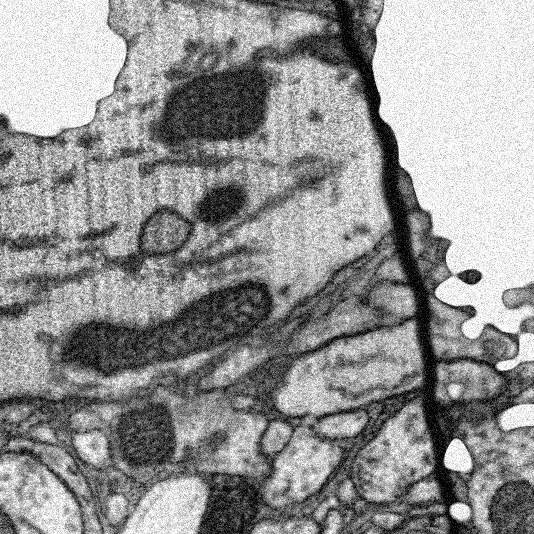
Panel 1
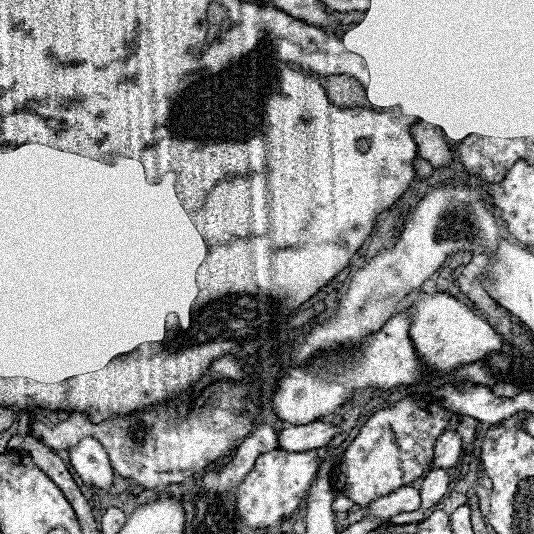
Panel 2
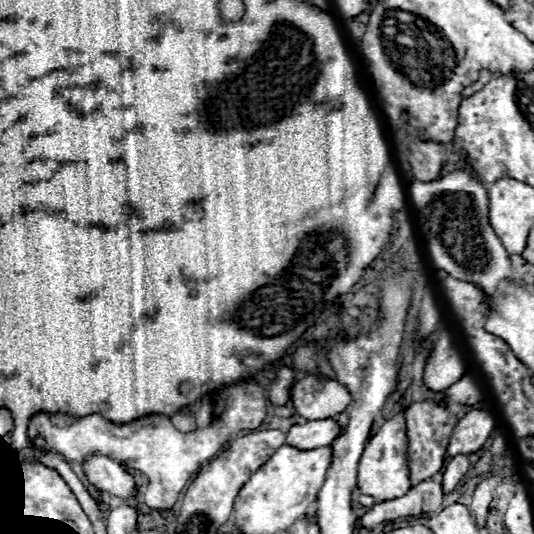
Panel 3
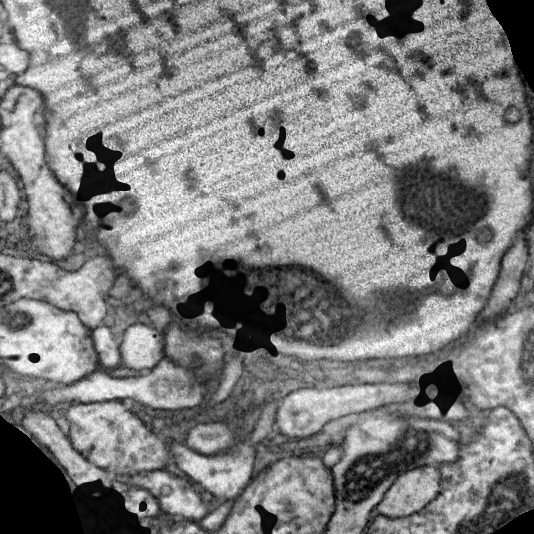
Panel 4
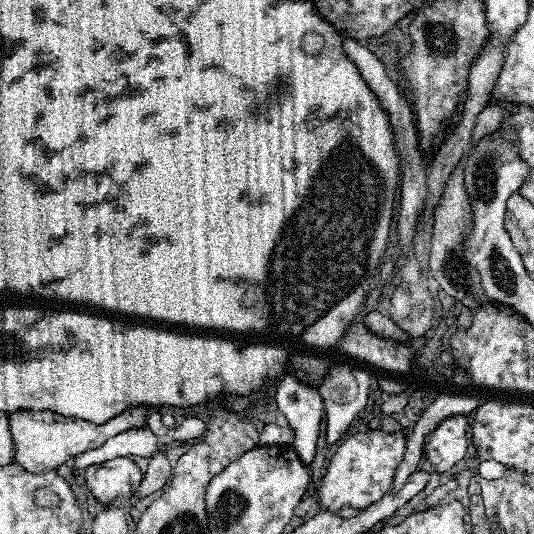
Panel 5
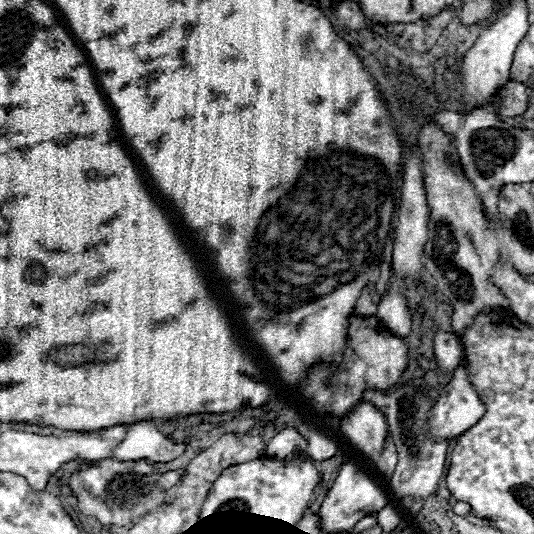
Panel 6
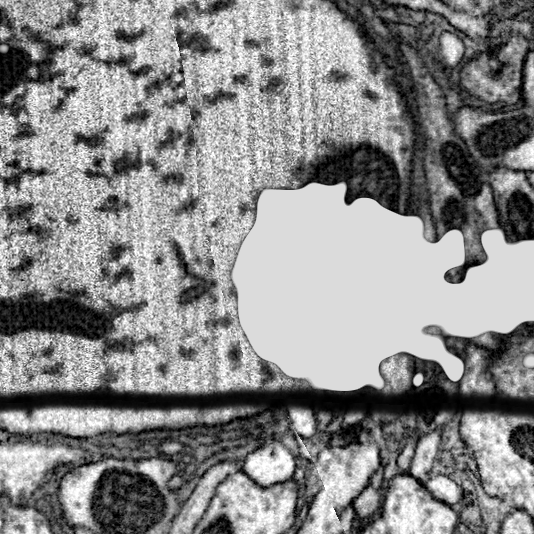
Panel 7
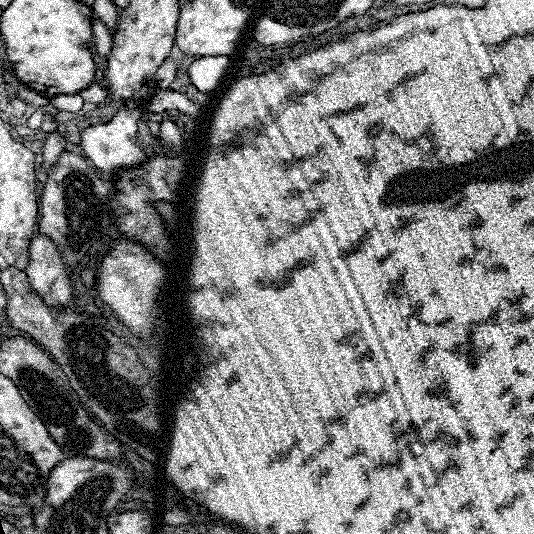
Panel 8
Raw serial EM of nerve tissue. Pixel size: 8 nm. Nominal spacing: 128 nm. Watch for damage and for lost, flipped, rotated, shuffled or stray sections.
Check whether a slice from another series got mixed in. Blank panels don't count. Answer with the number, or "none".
none

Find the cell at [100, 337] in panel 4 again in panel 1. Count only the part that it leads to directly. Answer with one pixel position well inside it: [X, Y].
[342, 426]

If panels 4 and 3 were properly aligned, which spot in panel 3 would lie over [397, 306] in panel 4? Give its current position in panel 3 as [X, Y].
[367, 153]

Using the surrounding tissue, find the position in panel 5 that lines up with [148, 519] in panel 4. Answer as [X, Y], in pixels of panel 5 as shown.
[465, 441]

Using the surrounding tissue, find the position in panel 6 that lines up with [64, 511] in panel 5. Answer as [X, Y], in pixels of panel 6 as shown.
[66, 518]

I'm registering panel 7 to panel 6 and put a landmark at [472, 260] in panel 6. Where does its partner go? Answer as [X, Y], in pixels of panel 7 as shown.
[475, 252]

